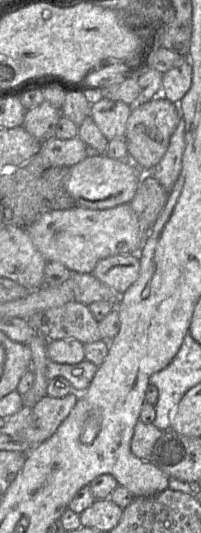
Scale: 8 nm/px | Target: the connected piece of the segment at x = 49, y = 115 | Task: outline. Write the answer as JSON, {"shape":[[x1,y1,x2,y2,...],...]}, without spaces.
{"shape":[[49,102,26,111,22,127,40,142,55,137,55,130,62,113]]}

